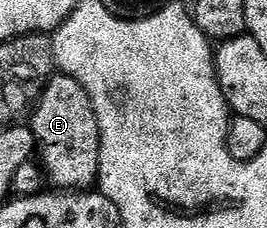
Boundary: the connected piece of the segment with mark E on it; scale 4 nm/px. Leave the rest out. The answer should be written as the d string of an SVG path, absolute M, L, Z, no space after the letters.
M58 73L45 84L37 103L33 108L32 130L40 155L42 151L40 166L47 180L66 193L91 190L98 182L100 129L88 93L84 93L84 89L72 76Z

